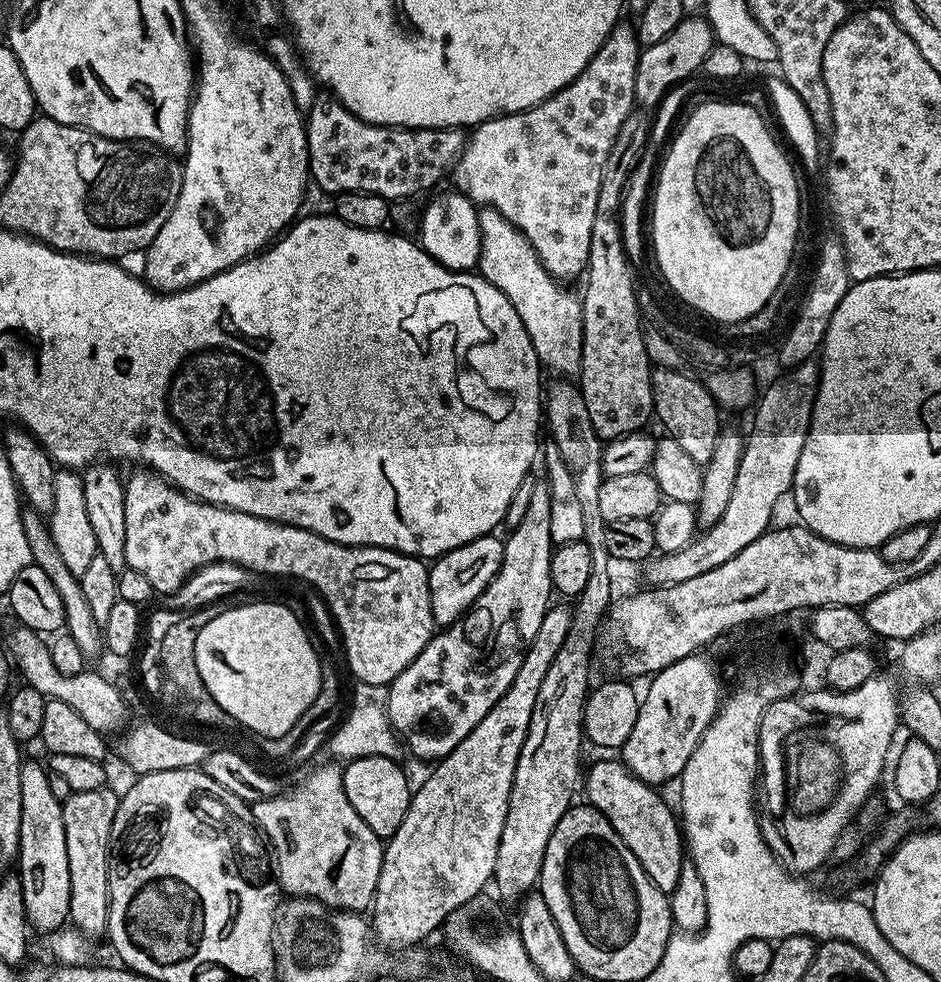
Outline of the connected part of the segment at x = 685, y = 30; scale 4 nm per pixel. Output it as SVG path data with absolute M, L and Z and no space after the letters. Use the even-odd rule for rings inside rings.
M692 14L681 20L678 26L674 26L674 30L670 30L670 34L666 34L666 38L662 38L662 42L647 45L641 51L634 78L636 104L641 109L654 107L667 94L668 88L674 87L679 80L686 79L691 72L699 73L703 69L704 59L706 54L710 54L714 37L707 19L700 17L699 20L696 16L699 15Z

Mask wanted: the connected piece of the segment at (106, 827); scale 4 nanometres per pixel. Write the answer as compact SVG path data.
M111 787L73 792L69 800L63 801L62 822L66 826L66 858L70 858L70 910L68 920L71 927L86 938L103 937L108 930L110 918L110 878L108 857L112 846L112 823L120 805L120 796L112 793Z

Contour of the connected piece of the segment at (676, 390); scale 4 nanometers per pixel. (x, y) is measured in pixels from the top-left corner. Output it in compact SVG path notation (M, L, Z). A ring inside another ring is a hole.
M656 370L652 374L652 402L654 405L654 416L658 421L668 427L667 435L694 458L705 466L710 462L711 454L714 452L715 443L718 442L722 429L720 422L721 409L715 398L708 393L707 387L700 384L692 376L687 376L684 370Z

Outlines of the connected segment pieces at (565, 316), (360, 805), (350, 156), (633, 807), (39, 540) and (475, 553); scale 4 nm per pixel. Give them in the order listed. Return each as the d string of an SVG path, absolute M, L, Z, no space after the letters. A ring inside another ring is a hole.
M481 207L477 211L478 226L480 227L480 263L478 265L479 275L484 277L486 282L490 282L514 306L518 318L522 318L522 326L526 326L526 334L530 334L530 342L536 351L536 357L540 359L541 365L545 369L553 368L556 372L579 373L582 362L582 346L584 345L584 322L582 320L582 300L579 295L572 292L563 292L561 281L554 279L542 266L534 246L520 231L498 210Z
M371 756L347 761L343 769L344 793L350 806L358 810L358 818L381 838L391 838L398 826L402 826L402 818L406 818L406 810L412 801L413 789L408 788L408 776L398 765L396 760Z
M331 94L317 95L316 101L314 101L310 111L307 113L306 127L308 129L308 171L313 185L317 184L322 191L332 192L331 194L339 194L342 192L378 194L382 199L389 202L404 202L412 198L408 196L416 196L419 192L429 191L428 193L431 193L433 191L431 188L434 187L443 176L447 177L449 173L451 173L466 143L466 132L463 128L387 128L381 124L371 124L362 118L358 118L345 106L345 104L343 104L343 102L336 99L336 97Z
M619 759L600 760L582 780L582 792L588 795L587 803L607 818L610 826L630 846L634 858L646 870L650 882L665 894L678 886L682 866L686 862L686 840L677 813L659 796L653 785L639 780Z
M25 507L21 511L20 517L22 518L22 530L26 530L26 542L30 545L32 563L44 571L46 578L50 578L50 582L54 582L54 590L58 590L58 594L62 596L67 635L74 638L78 650L86 658L92 658L92 656L98 655L100 651L103 653L106 645L101 621L97 620L94 610L90 610L86 598L82 595L80 577L70 574L66 562L62 559L62 554L58 554L58 546L54 543L52 532L49 530L45 519L29 507Z
M496 534L479 536L474 542L466 542L466 546L458 546L450 550L429 567L428 585L430 586L430 610L433 625L455 624L498 574L504 553L504 540L498 537L499 535Z

